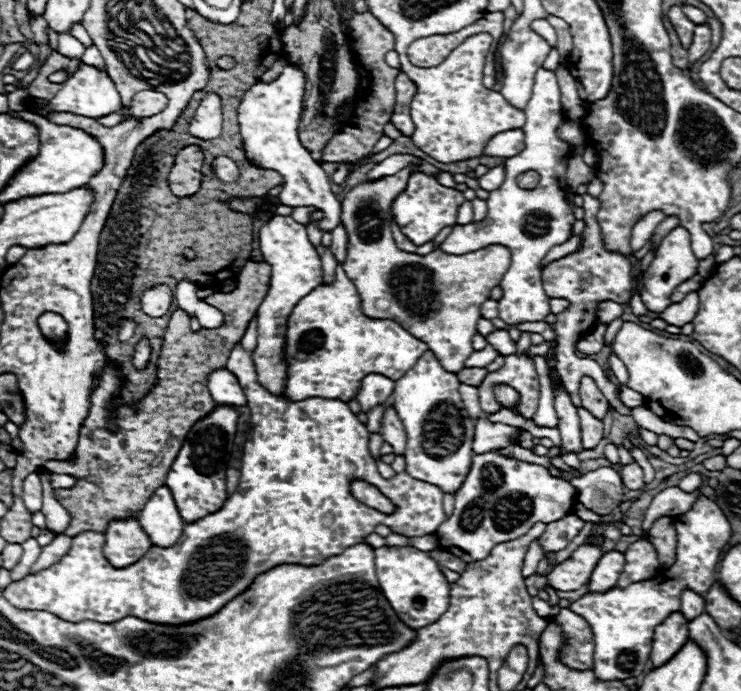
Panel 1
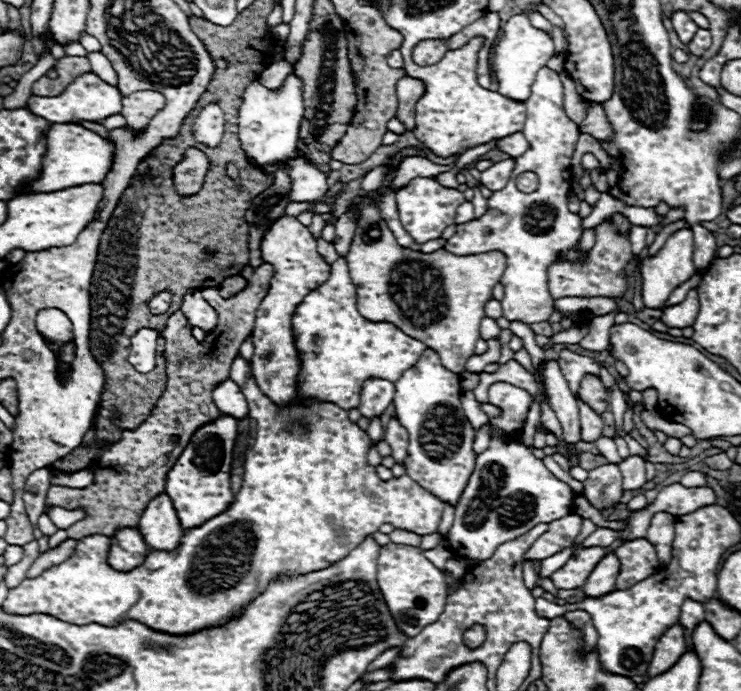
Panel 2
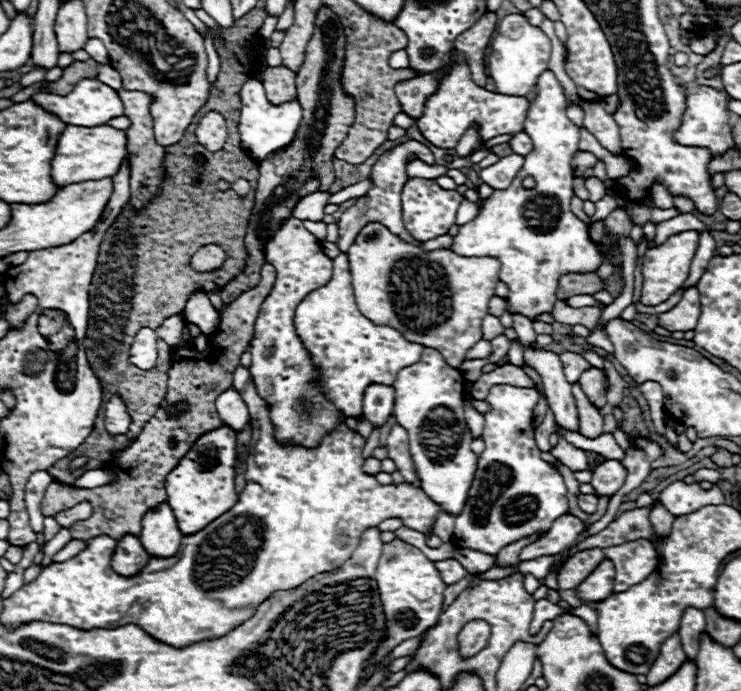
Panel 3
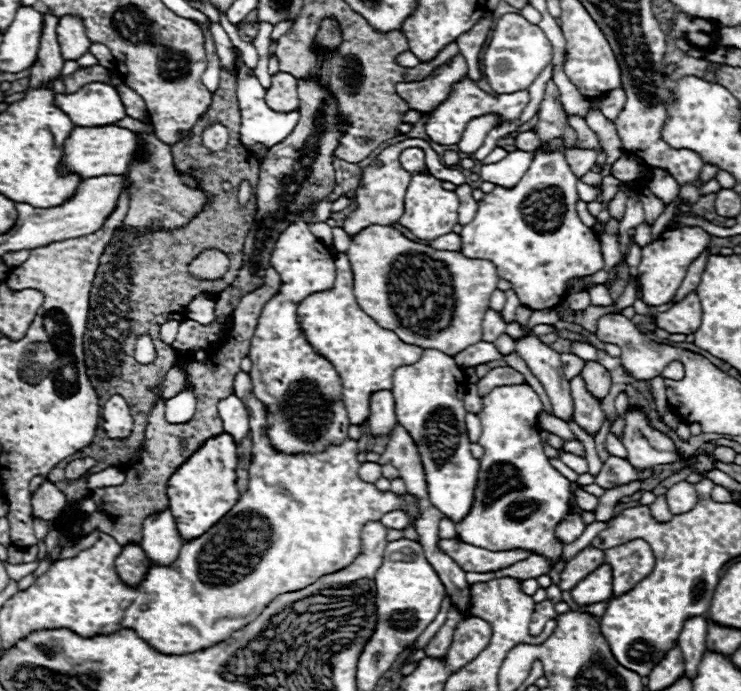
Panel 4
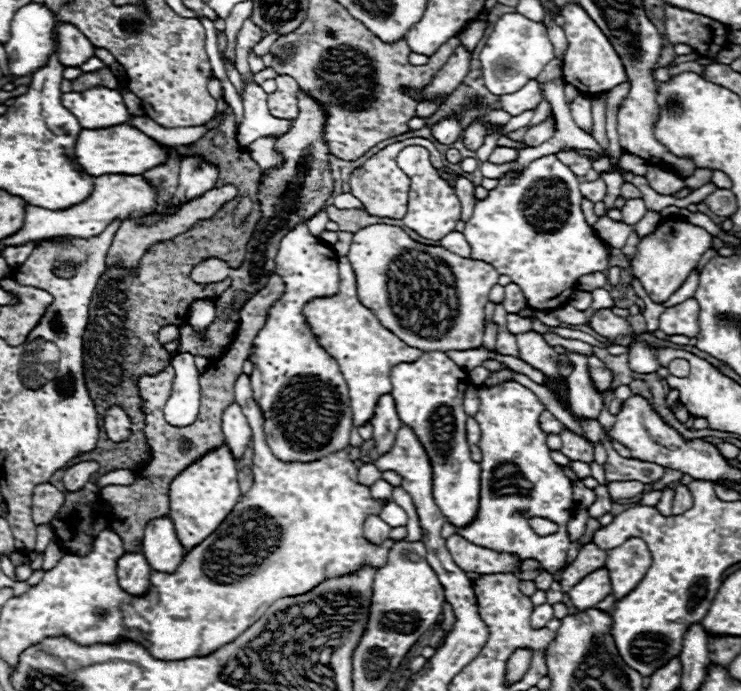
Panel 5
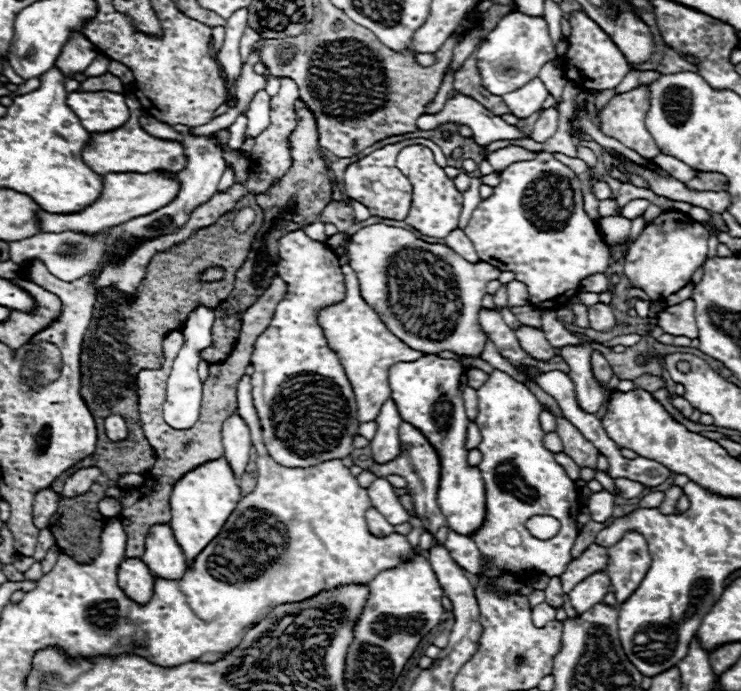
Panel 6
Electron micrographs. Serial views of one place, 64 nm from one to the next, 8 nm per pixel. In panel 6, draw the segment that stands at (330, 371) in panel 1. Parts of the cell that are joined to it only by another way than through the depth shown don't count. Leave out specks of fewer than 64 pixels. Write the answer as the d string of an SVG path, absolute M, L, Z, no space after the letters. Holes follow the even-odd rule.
M342 266L344 278L346 278L346 298L344 302L326 308L320 312L320 324L324 328L324 334L328 338L328 344L336 354L340 354L344 370L348 372L348 380L354 384L356 390L356 402L360 406L360 422L370 422L380 414L380 406L390 398L390 386L388 386L388 370L396 362L414 362L420 354L418 350L410 348L406 342L396 338L386 324L380 320L376 310L364 302L360 296L360 284L356 278L356 272L350 266Z

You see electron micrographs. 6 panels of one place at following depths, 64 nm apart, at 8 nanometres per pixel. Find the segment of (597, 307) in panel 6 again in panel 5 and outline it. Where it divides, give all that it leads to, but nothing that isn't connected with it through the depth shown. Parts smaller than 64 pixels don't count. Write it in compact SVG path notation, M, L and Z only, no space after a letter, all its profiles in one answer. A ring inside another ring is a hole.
M600 308L590 316L590 328L596 330L600 336L606 336L608 340L620 336L620 334L634 334L624 318L618 318L610 308Z

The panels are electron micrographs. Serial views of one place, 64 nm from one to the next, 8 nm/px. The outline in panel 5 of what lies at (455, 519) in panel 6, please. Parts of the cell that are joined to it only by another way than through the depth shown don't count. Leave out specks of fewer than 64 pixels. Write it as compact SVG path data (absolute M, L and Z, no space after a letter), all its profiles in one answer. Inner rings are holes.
M424 352L416 362L394 366L390 382L400 420L416 430L416 436L424 442L428 456L432 458L436 474L432 494L436 498L436 506L440 506L452 526L466 528L478 516L480 506L480 466L470 458L466 442L468 416L462 406L464 390L468 386L466 370L454 364L444 352Z

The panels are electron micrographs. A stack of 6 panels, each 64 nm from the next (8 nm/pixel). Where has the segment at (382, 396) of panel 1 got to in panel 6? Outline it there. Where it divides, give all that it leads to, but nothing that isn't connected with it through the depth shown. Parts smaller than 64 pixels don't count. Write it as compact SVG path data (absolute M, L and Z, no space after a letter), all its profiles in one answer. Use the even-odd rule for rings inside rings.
M388 400L380 410L380 418L376 418L378 432L370 442L370 448L372 448L372 454L374 454L376 462L388 464L388 462L396 460L400 456L402 442L398 440L396 424L401 423L401 421L394 401Z

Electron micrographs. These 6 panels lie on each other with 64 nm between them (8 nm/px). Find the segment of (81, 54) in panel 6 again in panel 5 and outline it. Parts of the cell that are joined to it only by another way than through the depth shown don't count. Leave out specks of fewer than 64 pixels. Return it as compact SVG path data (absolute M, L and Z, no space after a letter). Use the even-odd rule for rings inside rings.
M68 22L62 24L58 34L60 34L58 58L64 68L82 66L88 58L94 56L94 46L74 24L68 24Z

